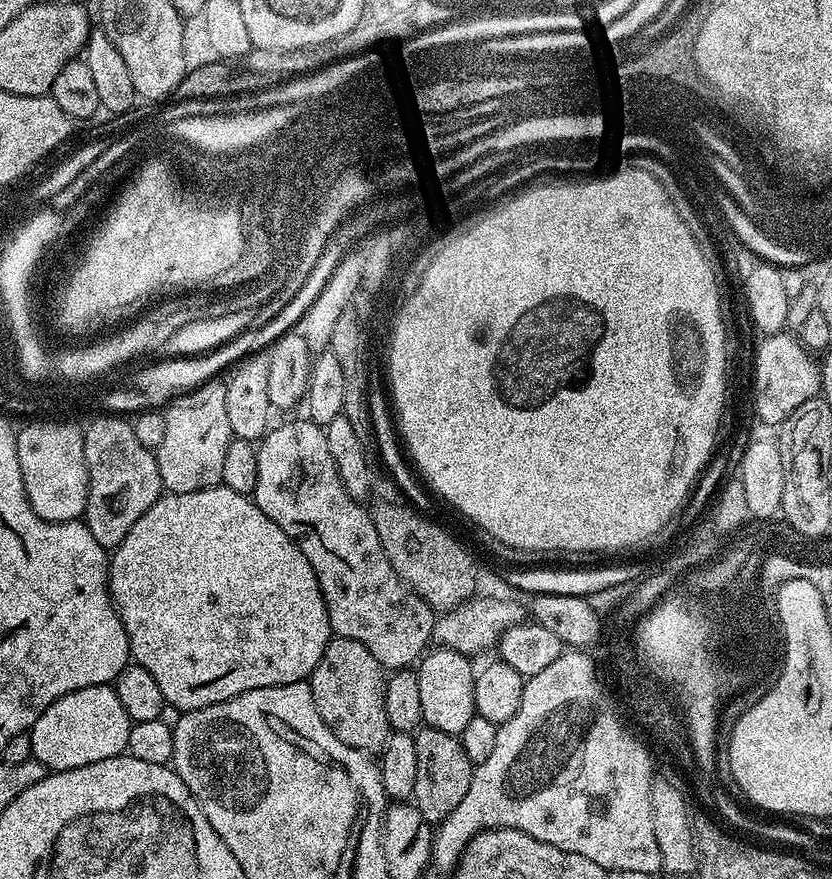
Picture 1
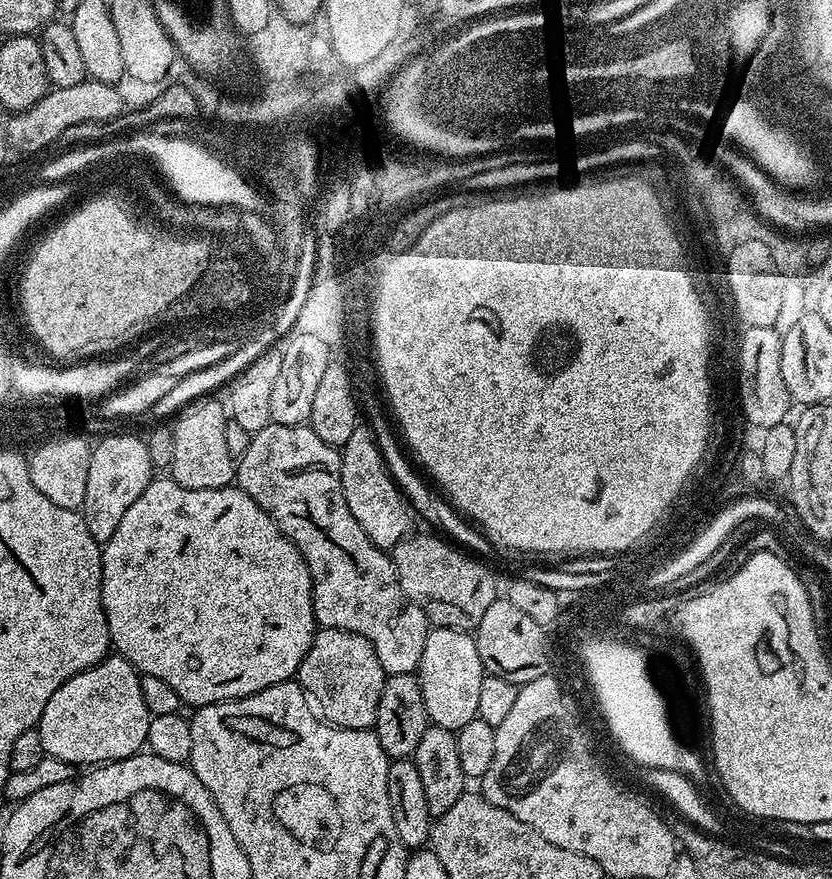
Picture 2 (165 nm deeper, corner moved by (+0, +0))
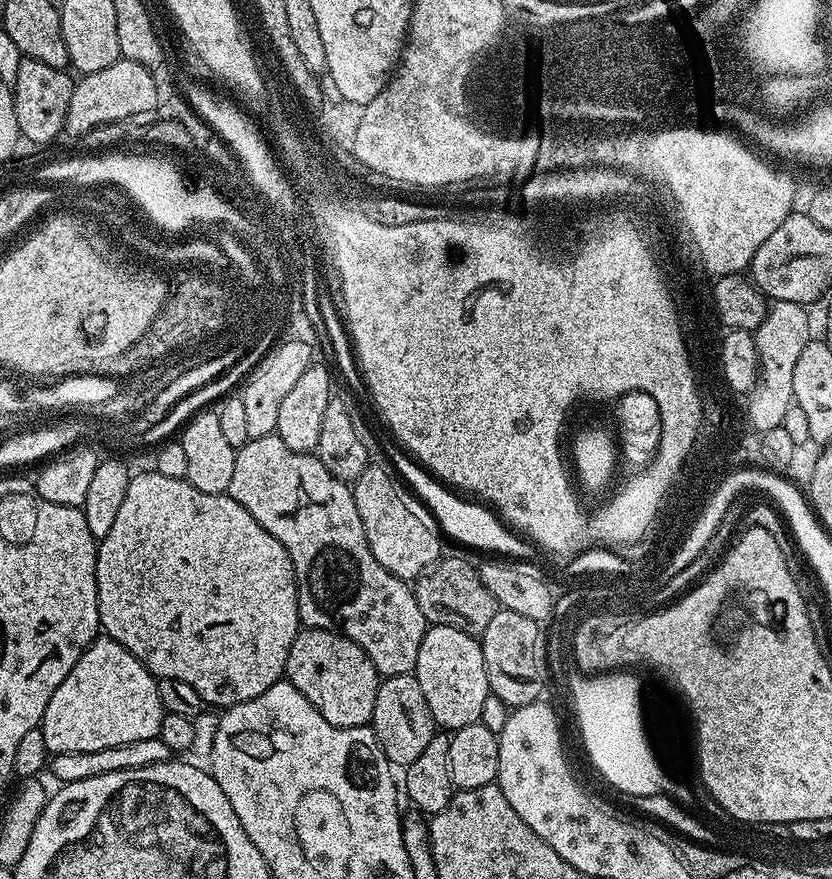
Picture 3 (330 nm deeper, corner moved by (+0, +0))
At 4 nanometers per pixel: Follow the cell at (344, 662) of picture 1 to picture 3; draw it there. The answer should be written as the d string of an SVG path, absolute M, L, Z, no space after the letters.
M304 628L290 646L290 658L286 658L284 676L330 722L339 728L362 728L371 725L374 714L374 698L378 698L378 686L382 679L374 662L366 658L366 650L341 632L321 628Z

